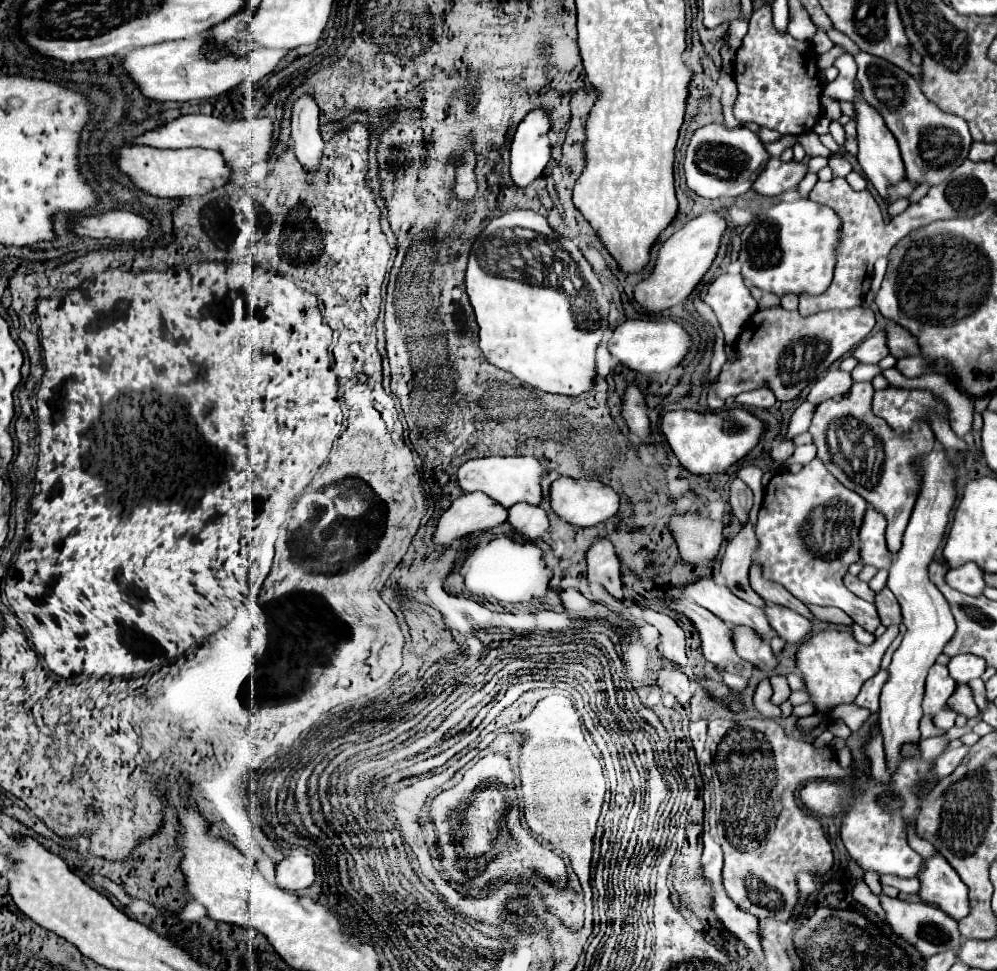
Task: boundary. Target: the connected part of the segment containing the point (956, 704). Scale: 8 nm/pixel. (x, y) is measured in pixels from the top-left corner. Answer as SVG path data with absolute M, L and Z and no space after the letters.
M957 684L957 690L947 700L947 708L955 710L957 714L965 714L967 718L973 718L979 712L977 704L973 702L973 692L967 684Z

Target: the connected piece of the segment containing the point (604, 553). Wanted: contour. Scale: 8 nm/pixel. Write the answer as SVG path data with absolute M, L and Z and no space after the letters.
M595 540L589 554L587 554L587 578L589 582L597 582L603 586L611 596L623 598L621 592L621 578L619 578L619 558L613 546L607 540Z

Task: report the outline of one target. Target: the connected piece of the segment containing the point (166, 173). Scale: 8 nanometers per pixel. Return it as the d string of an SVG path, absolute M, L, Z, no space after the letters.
M131 146L117 150L119 170L131 176L133 184L153 196L161 198L189 198L203 196L229 182L233 170L217 150L185 148L185 150L159 150L149 146Z

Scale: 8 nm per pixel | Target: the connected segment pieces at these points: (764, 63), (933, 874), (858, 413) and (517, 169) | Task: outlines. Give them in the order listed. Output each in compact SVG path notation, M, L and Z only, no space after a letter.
M765 2L761 8L757 8L749 20L749 32L743 38L741 48L737 50L737 58L733 66L733 80L737 82L737 88L739 88L739 96L735 102L735 118L743 122L755 122L779 134L801 136L801 134L811 132L815 122L821 116L819 100L821 100L821 90L823 90L815 56L817 54L809 40L795 40L791 34L779 32L773 26L771 2Z
M939 852L923 860L923 870L917 874L917 878L921 882L919 898L923 902L939 906L953 920L969 914L967 886Z
M855 382L845 398L825 400L815 408L809 434L817 446L817 458L825 468L845 488L857 492L887 518L887 548L895 558L919 492L919 472L913 462L931 452L937 440L927 420L915 420L911 430L903 432L905 436L899 436L899 432L895 432L883 418L873 414L873 394L875 388L871 382Z
M533 108L521 122L511 144L511 178L519 188L539 178L551 160L549 110Z

